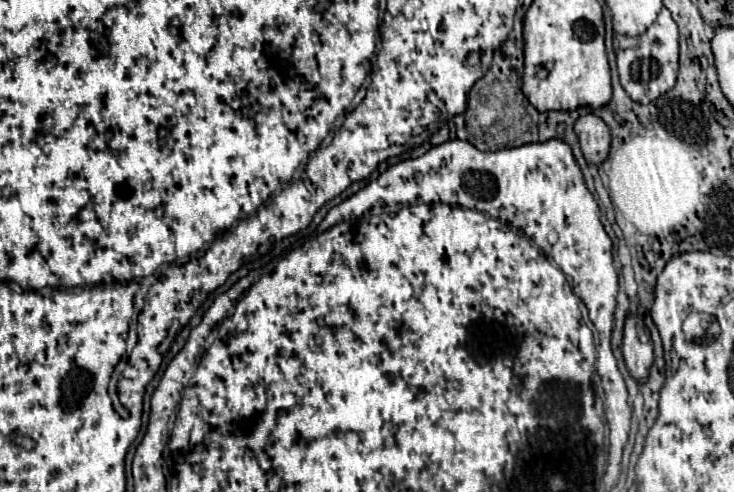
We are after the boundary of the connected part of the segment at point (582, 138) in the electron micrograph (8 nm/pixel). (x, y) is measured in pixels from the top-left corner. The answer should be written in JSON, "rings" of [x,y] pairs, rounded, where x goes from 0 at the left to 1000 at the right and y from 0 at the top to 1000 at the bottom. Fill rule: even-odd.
{"rings":[[[802,228],[783,248],[783,268],[802,333],[819,333],[830,313],[832,289],[830,256],[816,236]]]}

